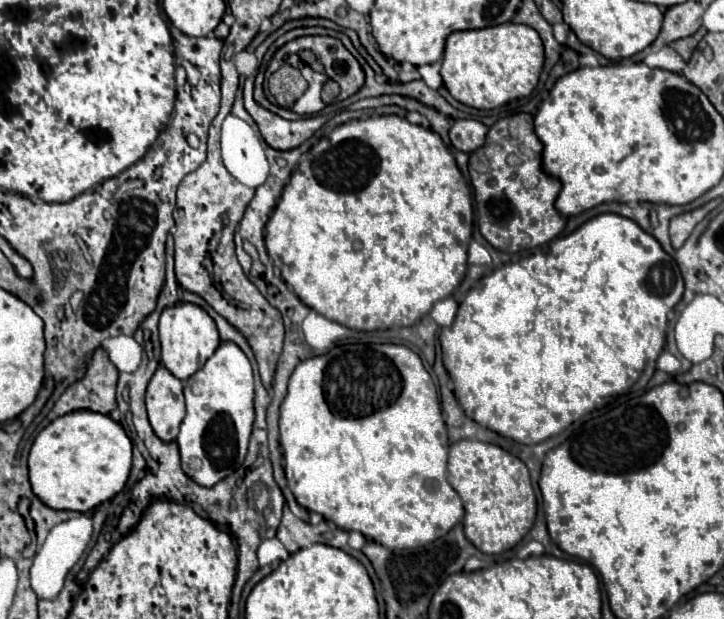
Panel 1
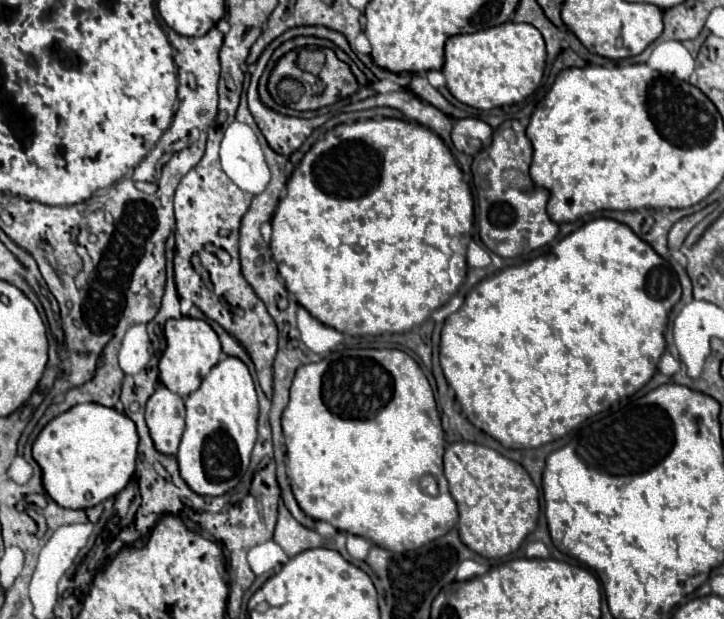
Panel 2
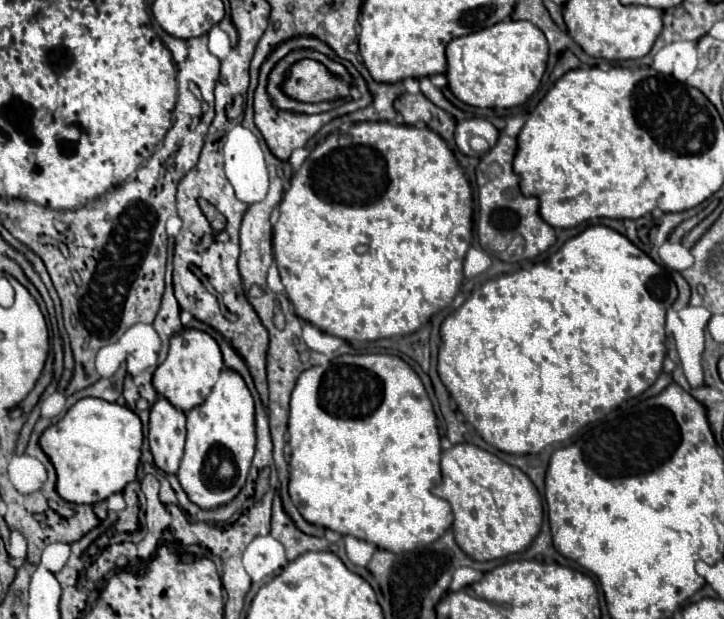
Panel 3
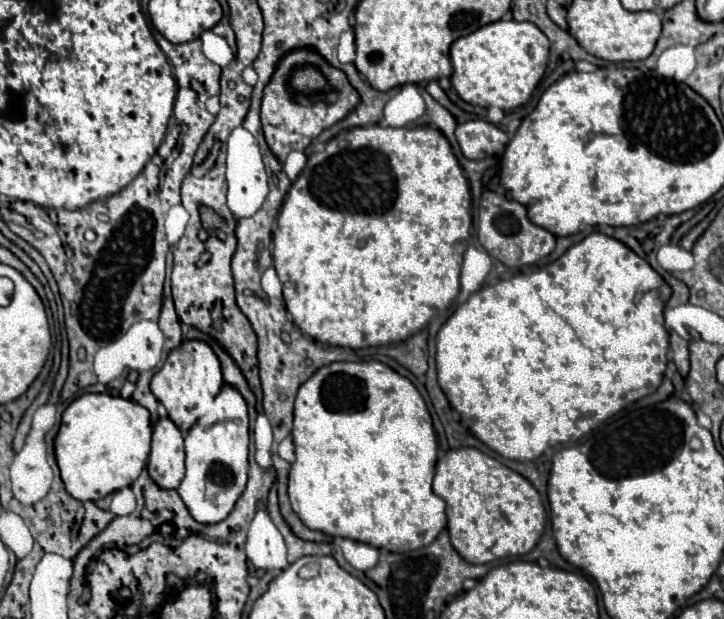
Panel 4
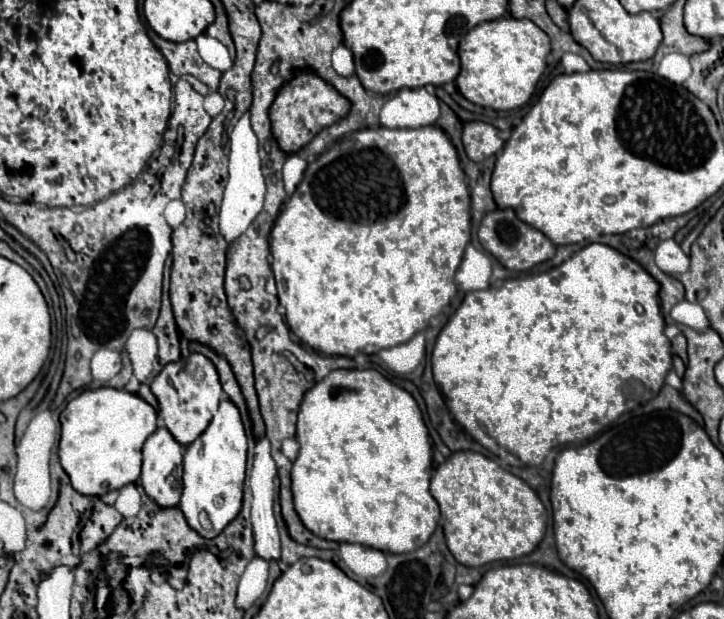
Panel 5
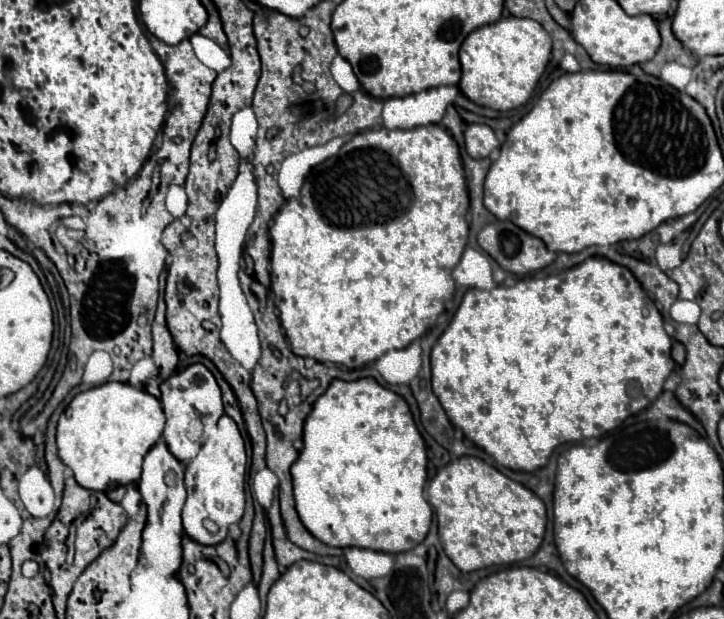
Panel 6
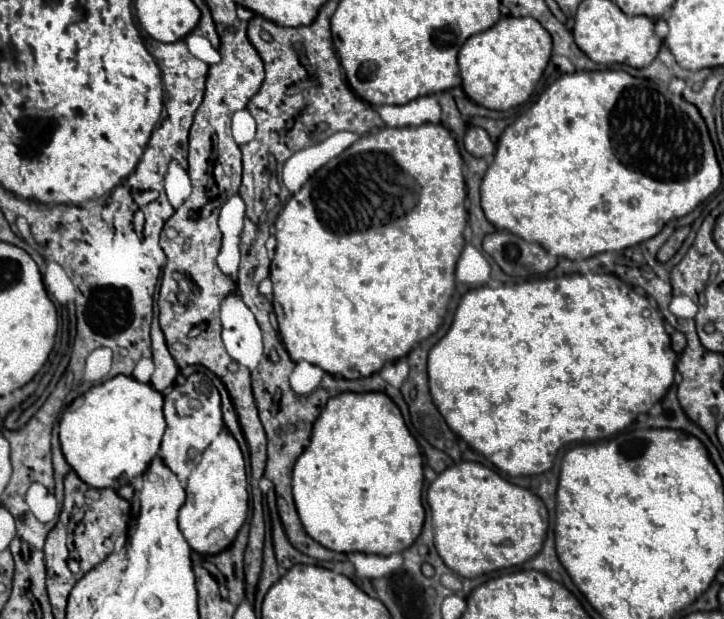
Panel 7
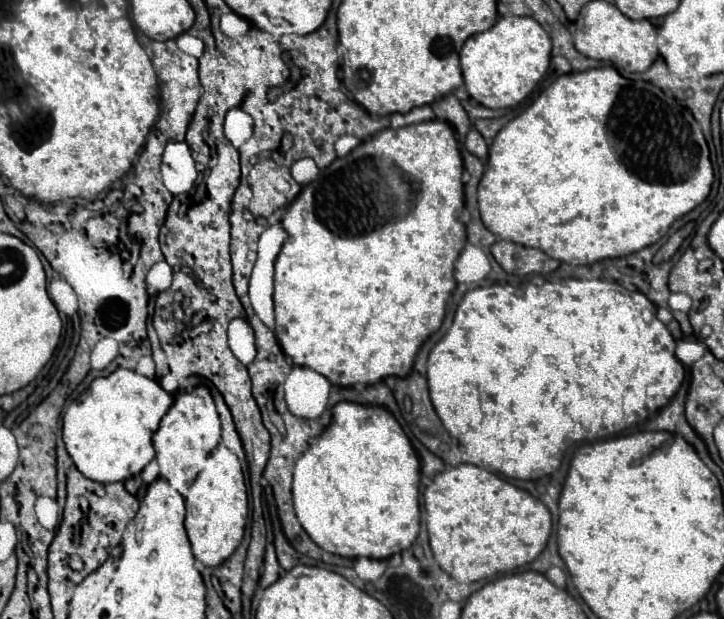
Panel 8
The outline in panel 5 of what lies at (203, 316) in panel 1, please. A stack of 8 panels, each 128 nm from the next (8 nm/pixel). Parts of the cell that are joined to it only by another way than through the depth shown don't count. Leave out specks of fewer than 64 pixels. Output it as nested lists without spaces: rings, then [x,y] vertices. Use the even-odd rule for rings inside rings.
[[[192,354],[186,360],[178,360],[174,364],[166,364],[164,370],[154,378],[152,392],[158,398],[160,404],[160,416],[164,420],[164,426],[174,436],[174,440],[180,446],[190,446],[210,424],[218,404],[222,402],[222,386],[218,380],[218,372],[214,364],[202,356]]]

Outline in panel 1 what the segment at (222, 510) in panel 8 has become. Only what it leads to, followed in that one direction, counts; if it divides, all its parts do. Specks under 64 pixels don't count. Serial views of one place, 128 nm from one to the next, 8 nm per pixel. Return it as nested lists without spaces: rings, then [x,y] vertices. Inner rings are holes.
[[[222,342],[214,356],[184,382],[184,399],[186,416],[176,438],[182,470],[196,484],[212,488],[242,466],[248,450],[254,424],[254,384],[246,354],[236,344]]]

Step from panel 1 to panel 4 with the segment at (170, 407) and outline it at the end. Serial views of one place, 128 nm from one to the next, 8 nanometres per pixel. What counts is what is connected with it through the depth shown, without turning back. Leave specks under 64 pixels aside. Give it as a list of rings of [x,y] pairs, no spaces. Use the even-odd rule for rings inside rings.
[[[170,418],[154,426],[148,474],[162,490],[176,490],[184,478],[184,438]]]

